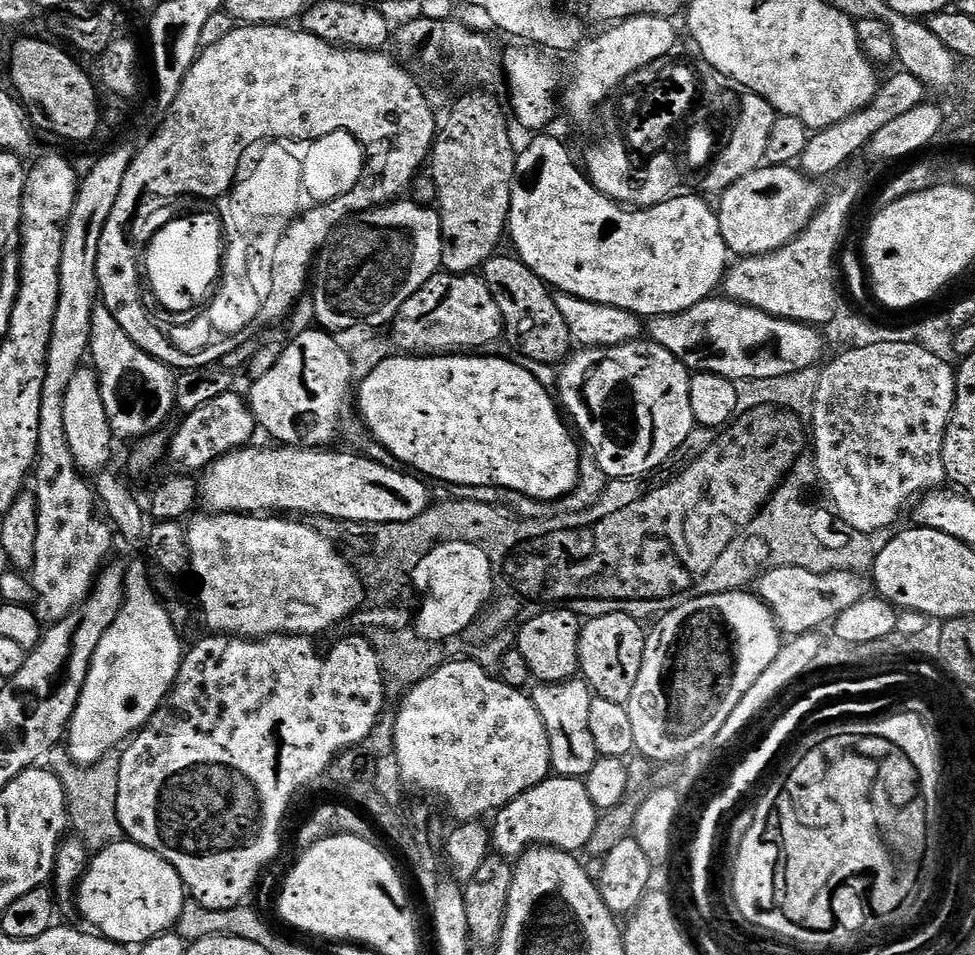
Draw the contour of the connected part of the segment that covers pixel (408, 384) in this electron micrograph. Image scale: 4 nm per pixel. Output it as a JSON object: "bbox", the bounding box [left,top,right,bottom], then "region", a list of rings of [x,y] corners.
{"bbox":[356,354,581,502],"region":[[[392,354],[388,360],[382,362],[380,366],[368,378],[358,384],[358,390],[360,393],[357,394],[356,400],[360,403],[360,416],[359,419],[365,428],[368,429],[372,438],[376,439],[378,443],[381,444],[382,448],[385,448],[394,456],[396,460],[400,460],[402,463],[406,464],[413,473],[419,474],[421,477],[429,478],[428,476],[433,476],[436,480],[441,480],[444,486],[450,484],[457,484],[458,486],[491,486],[491,488],[509,488],[515,492],[521,492],[526,494],[530,498],[539,500],[541,502],[549,502],[548,500],[560,500],[567,497],[575,490],[575,486],[579,481],[579,456],[581,447],[578,445],[578,440],[575,435],[570,431],[569,425],[566,423],[565,417],[562,415],[561,409],[558,407],[557,401],[554,399],[550,393],[544,389],[544,384],[535,376],[532,372],[527,372],[523,368],[525,365],[523,363],[515,364],[512,360],[503,360],[500,356],[484,356],[488,354]]]}

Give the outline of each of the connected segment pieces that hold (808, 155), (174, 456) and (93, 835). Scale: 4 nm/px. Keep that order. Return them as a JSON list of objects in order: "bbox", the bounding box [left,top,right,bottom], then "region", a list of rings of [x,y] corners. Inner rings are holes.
[{"bbox":[798,70,926,178],"region":[[[896,70],[896,73],[888,81],[877,87],[874,98],[862,110],[842,118],[842,122],[834,122],[834,126],[826,126],[821,132],[812,132],[808,137],[805,149],[802,150],[798,159],[799,171],[809,178],[821,178],[820,176],[832,176],[836,171],[839,173],[847,160],[852,160],[856,155],[867,149],[868,141],[898,118],[898,114],[906,114],[914,110],[914,106],[925,103],[926,89],[921,80],[914,78],[910,73]]]},{"bbox":[168,390,258,474],"region":[[[233,390],[222,394],[218,398],[210,398],[210,402],[206,402],[202,406],[198,406],[198,410],[187,413],[183,417],[177,428],[172,432],[172,443],[168,445],[168,456],[177,464],[177,469],[183,470],[188,474],[200,474],[204,469],[217,460],[219,456],[225,456],[230,452],[236,452],[253,443],[252,435],[258,432],[258,425],[252,408],[248,405],[247,399],[243,395],[238,394],[239,391]]]},{"bbox":[51,752,123,853],"region":[[[107,752],[93,764],[76,764],[71,756],[53,755],[51,771],[62,782],[62,790],[68,803],[68,823],[71,831],[93,853],[101,852],[112,844],[119,844],[123,839],[121,824],[118,822],[118,770],[120,769],[120,752]],[[76,831],[76,832],[75,832]]]}]

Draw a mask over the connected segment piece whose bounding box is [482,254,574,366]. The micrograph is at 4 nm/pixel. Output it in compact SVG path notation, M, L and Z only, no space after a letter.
M497 254L491 256L484 263L482 279L488 284L490 294L494 294L494 302L498 302L498 310L504 319L503 335L506 340L508 336L508 344L514 351L521 352L525 356L525 358L523 357L525 361L533 360L536 364L553 364L556 366L568 359L574 348L570 330L567 329L561 311L554 304L553 289L549 288L542 278L538 278L538 274L534 274L534 270L526 267L515 255Z

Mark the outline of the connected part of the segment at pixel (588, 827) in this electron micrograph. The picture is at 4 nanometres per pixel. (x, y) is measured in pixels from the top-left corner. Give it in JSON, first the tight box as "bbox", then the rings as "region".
{"bbox":[490,775,598,857],"region":[[[553,775],[495,813],[490,824],[492,847],[499,855],[507,857],[513,855],[512,848],[524,850],[529,846],[547,846],[576,854],[586,848],[597,819],[598,810],[594,802],[590,802],[583,779],[572,780],[569,776]]]}

